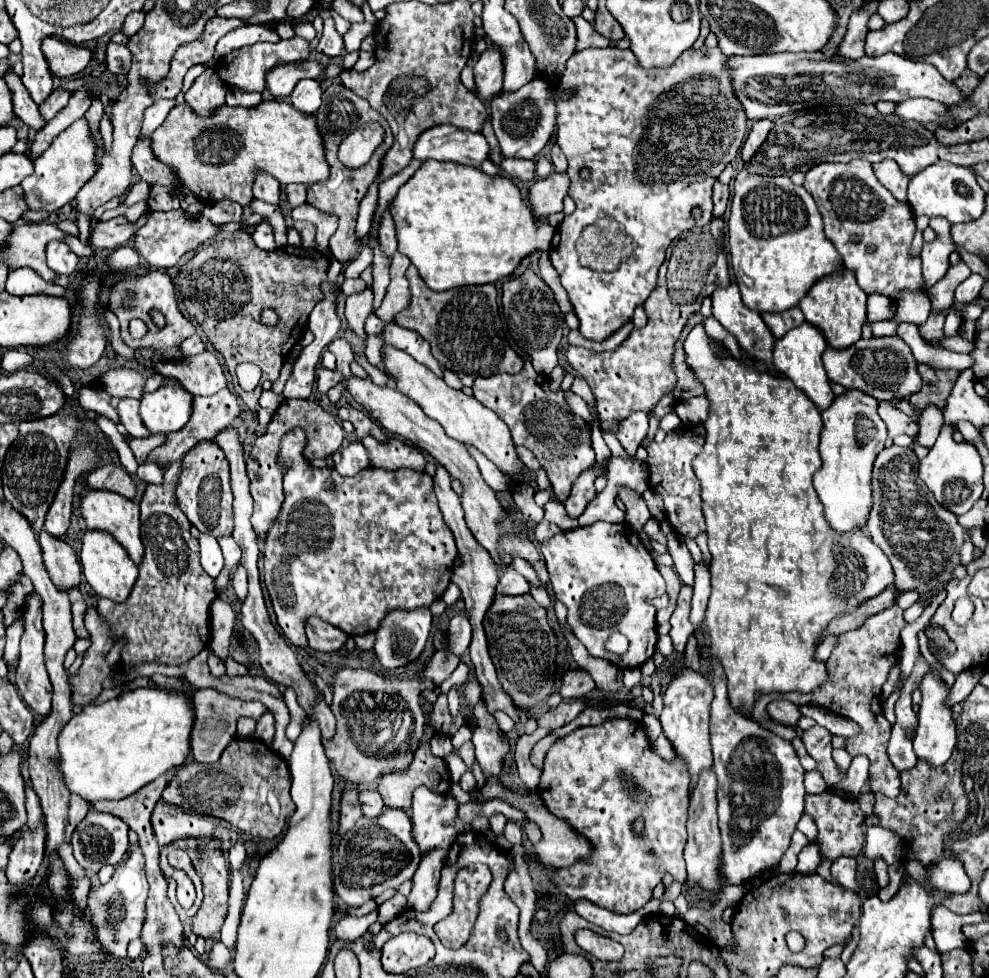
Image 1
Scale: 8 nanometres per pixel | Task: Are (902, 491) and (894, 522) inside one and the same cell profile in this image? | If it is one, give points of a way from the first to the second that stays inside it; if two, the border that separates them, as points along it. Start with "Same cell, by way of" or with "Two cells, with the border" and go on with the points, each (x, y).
Same cell, by way of (901, 514)

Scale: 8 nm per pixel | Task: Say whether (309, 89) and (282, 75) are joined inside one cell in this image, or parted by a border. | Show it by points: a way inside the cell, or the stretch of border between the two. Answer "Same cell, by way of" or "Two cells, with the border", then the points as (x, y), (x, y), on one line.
Two cells, with the border (290, 97), (290, 94), (292, 94), (292, 92), (294, 91), (296, 84), (298, 84), (298, 82), (301, 79), (318, 79)

